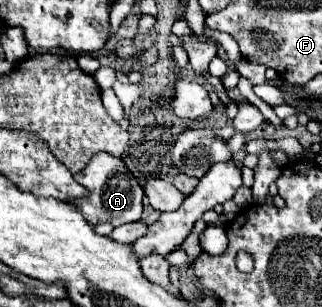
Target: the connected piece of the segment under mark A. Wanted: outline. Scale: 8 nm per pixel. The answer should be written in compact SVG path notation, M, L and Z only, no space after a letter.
M97 154L91 164L81 170L79 174L73 176L81 186L87 188L89 196L83 198L75 198L73 204L77 206L77 210L81 210L83 218L87 218L89 224L99 224L99 222L109 222L115 228L129 224L129 222L137 222L141 220L141 212L143 212L143 188L139 186L139 182L127 172L125 164L121 158L115 158L111 154Z

